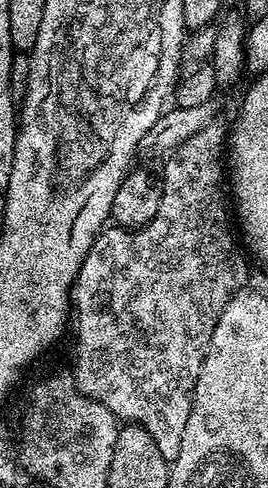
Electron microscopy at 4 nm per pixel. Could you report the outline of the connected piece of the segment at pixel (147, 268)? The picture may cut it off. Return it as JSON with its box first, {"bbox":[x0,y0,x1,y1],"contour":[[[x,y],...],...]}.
{"bbox":[72,123,248,463],"contour":[[[215,123],[204,127],[204,131],[196,131],[196,135],[192,135],[187,141],[180,143],[180,147],[167,156],[170,158],[166,161],[166,170],[161,170],[160,173],[162,198],[160,199],[160,211],[156,211],[156,219],[152,219],[139,229],[103,228],[88,251],[78,272],[78,278],[74,280],[72,290],[76,317],[78,313],[78,354],[75,355],[74,366],[72,366],[76,387],[86,397],[104,403],[104,407],[108,407],[108,411],[112,411],[115,417],[123,422],[143,425],[148,431],[148,435],[152,435],[152,439],[156,439],[156,447],[160,451],[160,455],[164,455],[164,459],[171,463],[176,459],[176,455],[180,455],[180,439],[184,439],[184,427],[188,427],[188,415],[192,411],[196,379],[200,379],[200,367],[204,363],[204,355],[208,343],[212,339],[212,331],[230,300],[245,286],[242,284],[246,281],[248,257],[236,236],[235,226],[232,224],[232,213],[228,208],[228,189],[224,184],[224,146],[228,141],[228,133],[225,128],[222,130],[220,125]]]}

